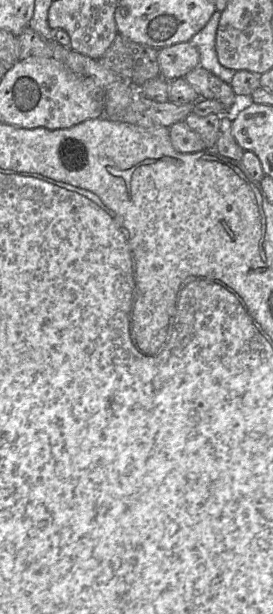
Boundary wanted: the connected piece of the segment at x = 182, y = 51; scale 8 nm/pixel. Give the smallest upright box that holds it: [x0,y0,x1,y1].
[158,42,200,81]

